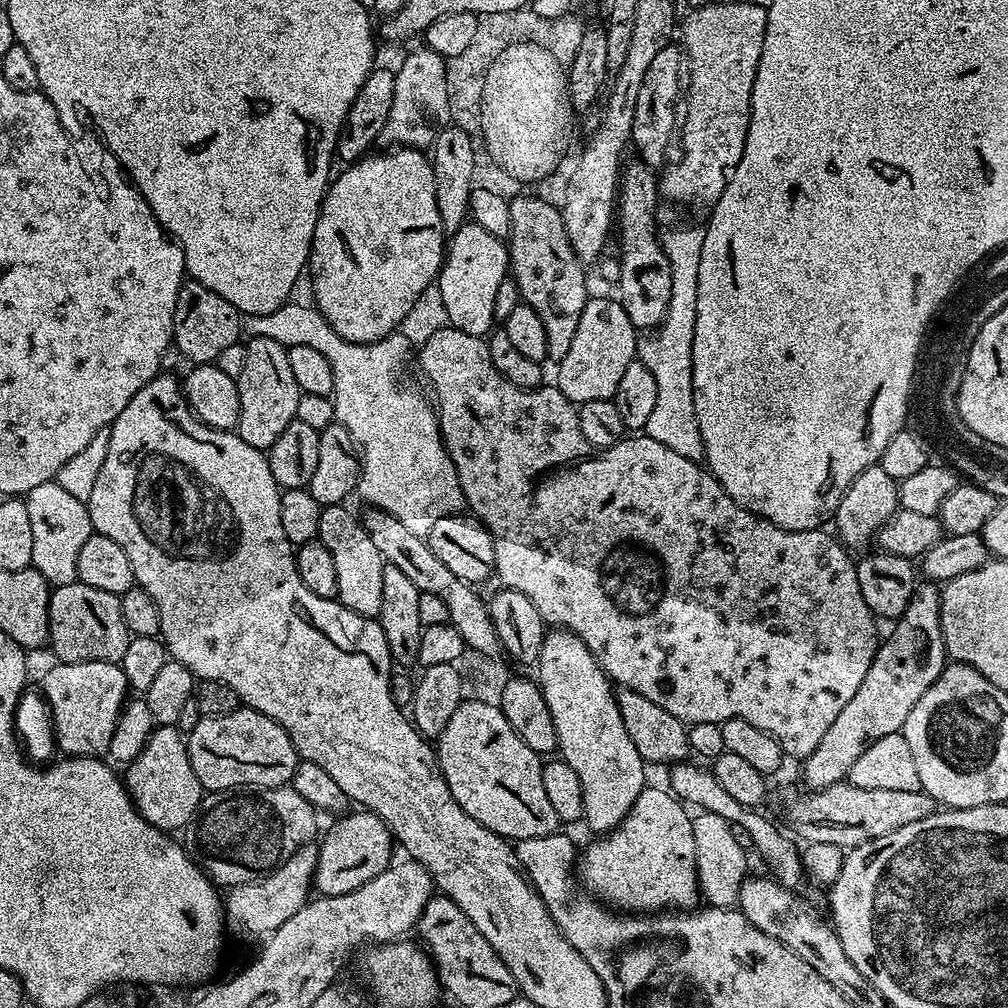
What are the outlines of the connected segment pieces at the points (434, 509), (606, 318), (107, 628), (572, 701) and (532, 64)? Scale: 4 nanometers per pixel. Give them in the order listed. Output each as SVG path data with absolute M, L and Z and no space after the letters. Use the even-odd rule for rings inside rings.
M289 302L278 310L261 316L244 316L242 328L249 337L261 336L274 338L274 342L285 346L310 346L330 362L332 371L331 401L336 415L335 423L350 430L362 457L360 462L360 482L358 496L365 500L365 505L380 508L386 514L398 518L413 534L427 537L428 532L438 522L438 518L457 515L465 507L462 486L454 462L448 456L444 439L440 437L440 422L433 401L423 396L416 388L404 384L404 371L408 368L408 355L413 355L414 344L397 330L386 338L369 344L350 342L336 333L326 322L326 318L315 306L308 308L304 304Z
M593 295L578 318L578 330L574 330L574 339L570 341L566 358L555 365L555 387L571 404L577 406L613 399L626 366L636 359L637 343L638 330L630 322L619 299Z
M79 582L53 587L48 598L48 644L61 664L70 662L119 662L126 654L130 633L122 622L120 597L94 590Z
M552 630L545 635L538 661L539 668L538 683L546 698L546 706L550 706L554 730L558 730L559 755L568 763L570 770L578 774L578 782L582 786L583 823L589 824L596 834L607 834L617 828L622 818L626 818L630 806L634 806L638 794L646 786L646 765L638 754L634 741L630 739L626 725L622 723L622 714L618 714L614 685L594 658L594 654L590 654L582 638L567 630Z
M518 42L506 46L506 50L502 50L493 58L485 72L478 131L480 136L484 135L483 151L497 167L520 180L524 186L530 186L535 180L546 179L559 166L560 159L568 148L568 131L572 128L572 115L574 115L569 100L565 65L560 64L550 50L534 46L530 42Z

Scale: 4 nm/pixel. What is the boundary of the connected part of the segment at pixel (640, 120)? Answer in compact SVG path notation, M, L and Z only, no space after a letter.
M671 43L656 55L654 62L650 62L650 70L646 70L646 78L642 82L642 91L638 94L638 106L634 110L634 130L630 144L633 149L636 147L635 155L647 162L653 170L659 169L665 163L664 155L668 152L668 143L671 140L673 143L674 133L678 128L676 95L679 92L681 95L682 52L675 43Z

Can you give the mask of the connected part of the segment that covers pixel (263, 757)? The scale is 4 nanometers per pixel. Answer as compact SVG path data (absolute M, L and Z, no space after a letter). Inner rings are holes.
M241 706L230 714L221 716L201 716L192 732L187 733L186 743L190 766L198 778L201 789L208 792L231 792L233 790L255 790L258 788L282 788L291 785L292 776L296 773L298 757L294 742L266 714L254 711L253 708Z

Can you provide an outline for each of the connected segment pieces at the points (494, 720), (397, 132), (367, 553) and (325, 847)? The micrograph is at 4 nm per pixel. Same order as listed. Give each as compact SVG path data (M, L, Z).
M477 698L461 699L458 710L454 710L450 722L446 722L446 730L442 730L434 747L436 762L440 766L440 773L446 778L446 786L450 786L454 802L458 802L458 806L462 806L462 810L466 810L474 822L486 826L509 842L550 836L561 827L546 798L546 789L542 787L542 758L530 750L530 746L526 746L518 734L514 734L499 704L488 704Z
M420 46L417 52L410 53L401 62L400 68L395 69L394 103L390 105L390 118L386 118L386 126L382 126L381 145L424 150L435 144L436 135L449 127L452 119L446 90L446 70L445 57L427 46Z
M329 504L320 509L318 530L318 539L334 557L340 603L360 616L379 617L382 606L382 570L385 563L378 546L374 546L370 534L366 534L361 517L355 516L344 504Z
M367 810L352 811L333 819L336 821L329 826L324 841L319 841L320 853L314 881L315 891L319 895L337 896L358 890L358 886L370 882L370 878L378 878L378 874L382 874L382 870L393 863L394 837L382 818Z

